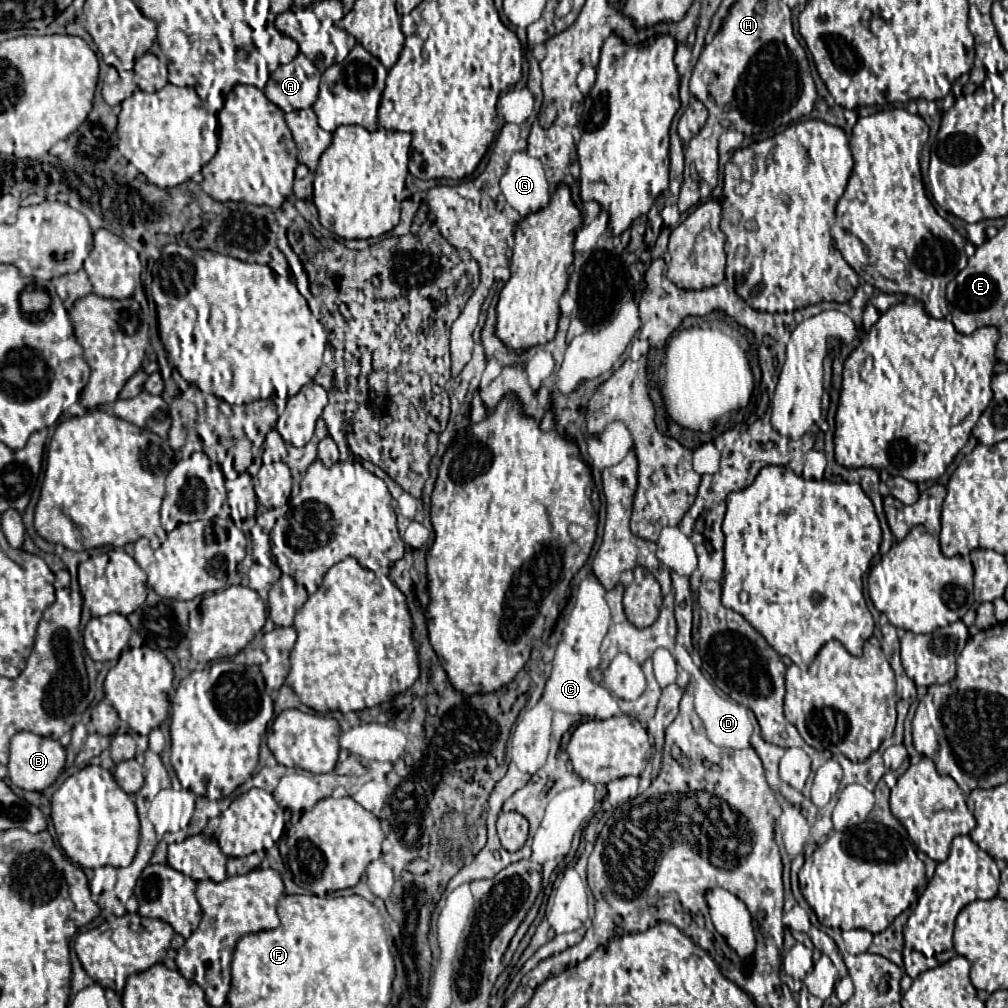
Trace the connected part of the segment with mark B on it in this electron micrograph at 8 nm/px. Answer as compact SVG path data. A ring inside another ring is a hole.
M16 733L10 741L10 763L8 763L8 777L10 781L26 791L44 791L46 787L50 787L60 771L64 769L64 761L66 761L66 751L64 747L50 737L40 737L34 733Z

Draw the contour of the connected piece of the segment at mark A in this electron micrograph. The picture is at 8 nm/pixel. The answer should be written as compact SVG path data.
M302 53L294 63L280 65L268 79L264 93L282 111L308 109L318 97L322 73Z

